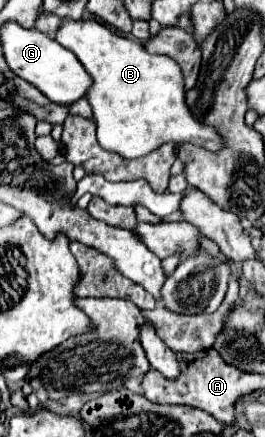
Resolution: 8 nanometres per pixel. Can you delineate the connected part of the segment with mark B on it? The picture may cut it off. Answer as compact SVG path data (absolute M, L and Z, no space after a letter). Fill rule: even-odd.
M62 19L56 41L70 49L92 77L86 101L98 123L98 143L102 149L118 153L124 159L142 157L162 143L192 143L218 151L222 139L216 129L198 123L184 103L184 81L176 61L164 55L152 55L138 39L128 39L106 25L88 19Z

